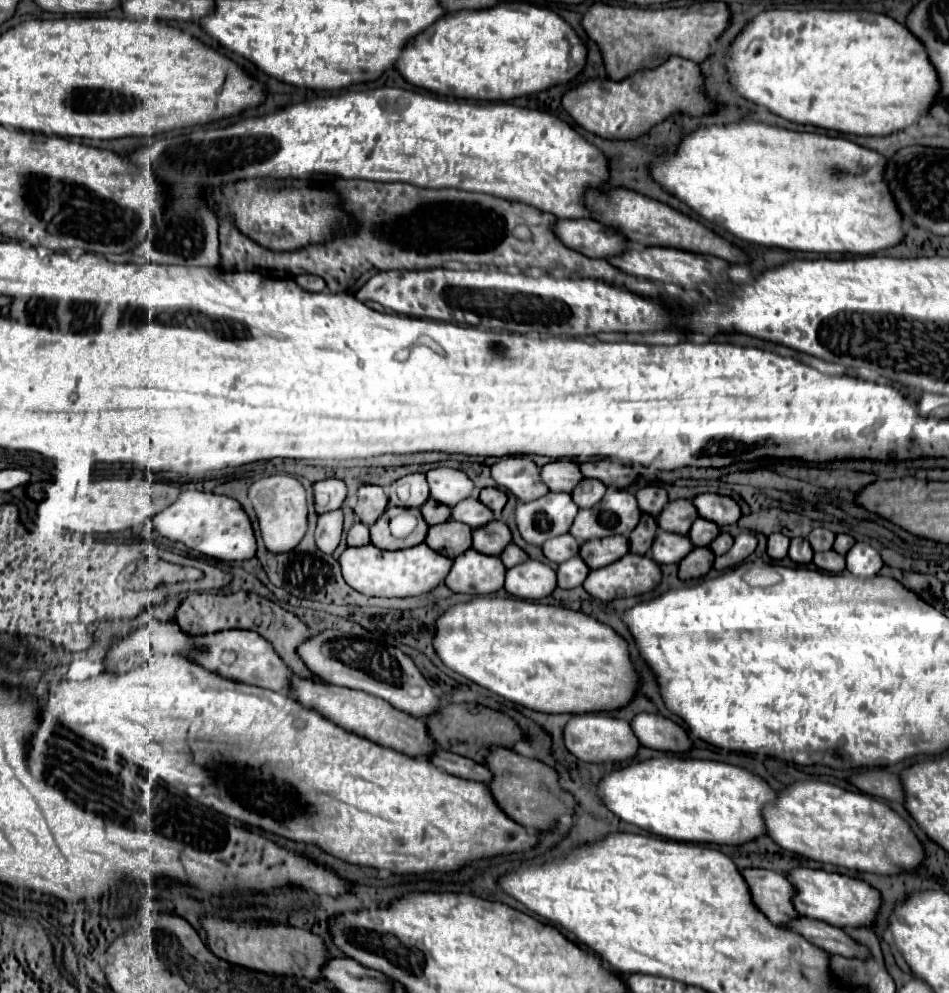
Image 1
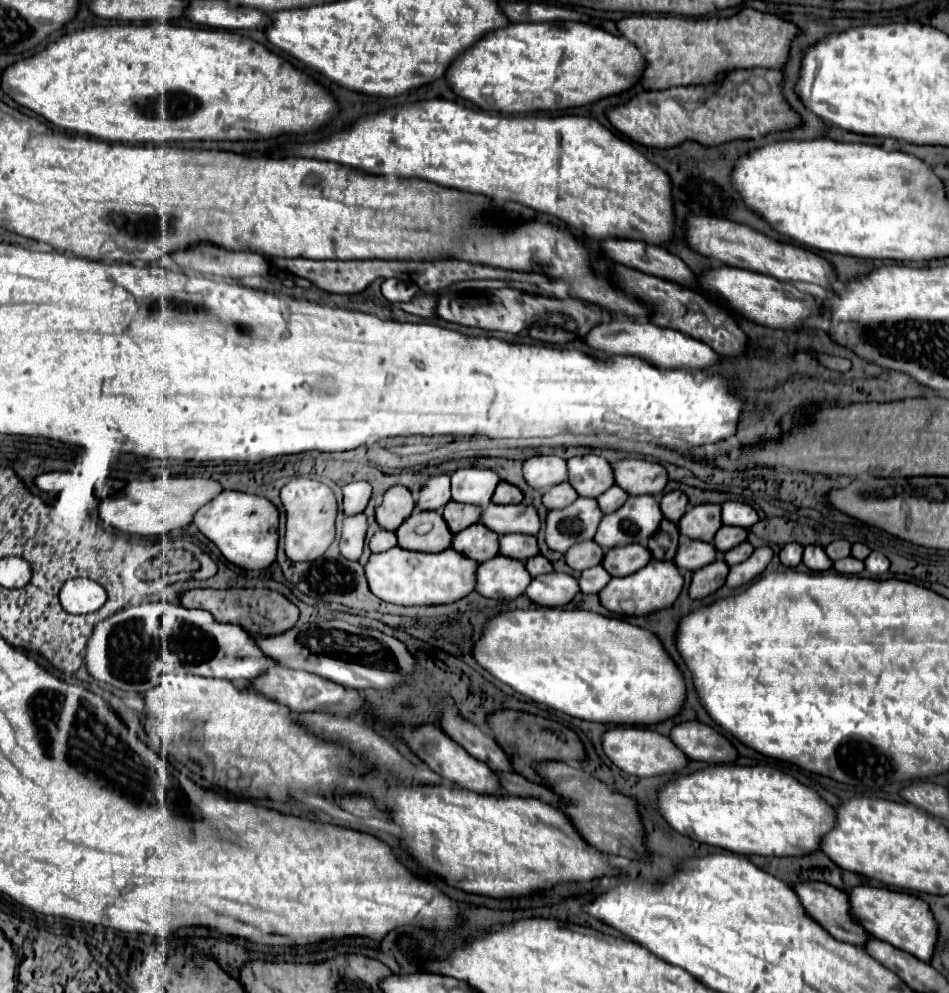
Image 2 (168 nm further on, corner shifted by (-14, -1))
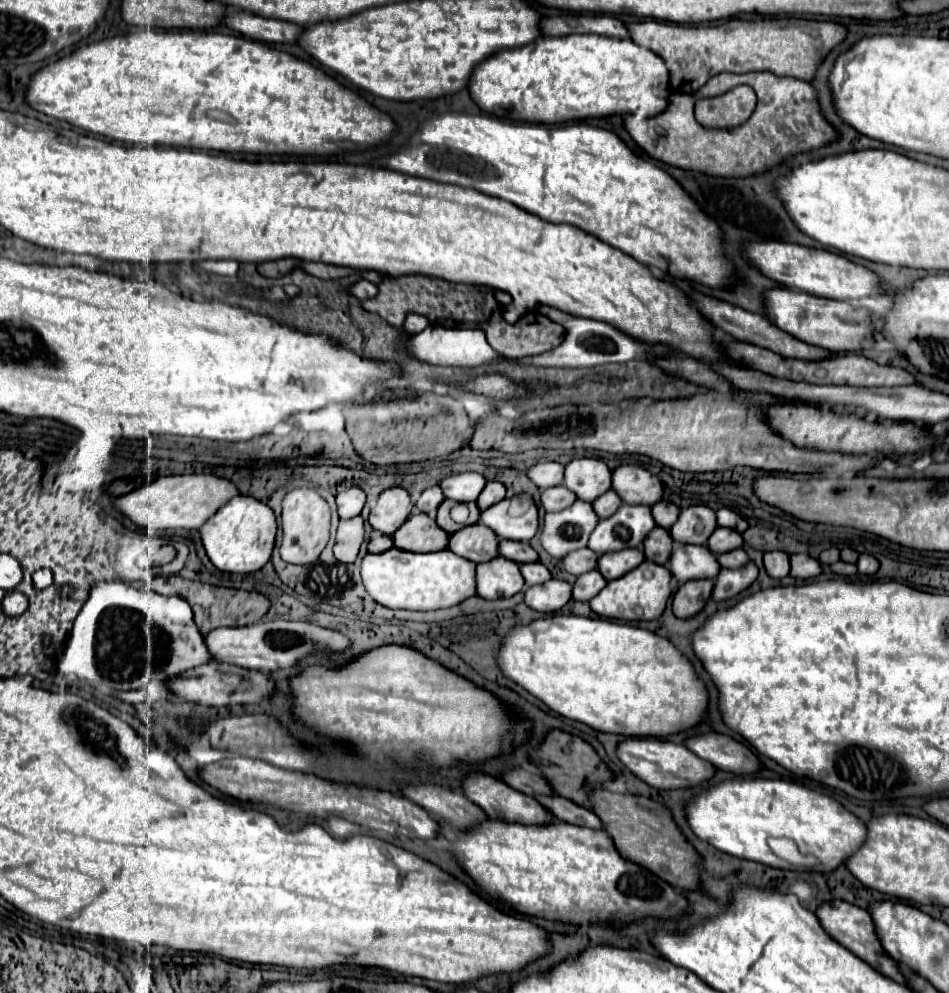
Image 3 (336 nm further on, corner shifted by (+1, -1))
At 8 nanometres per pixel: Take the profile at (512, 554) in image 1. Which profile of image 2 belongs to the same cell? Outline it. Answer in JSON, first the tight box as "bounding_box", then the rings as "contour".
{"bounding_box":[526,555,554,577],"contour":[[[534,555],[534,557],[530,557],[530,559],[526,561],[526,569],[528,569],[528,573],[530,573],[532,577],[554,571],[554,569],[552,569],[552,563],[550,563],[546,557],[542,557],[542,555]]]}

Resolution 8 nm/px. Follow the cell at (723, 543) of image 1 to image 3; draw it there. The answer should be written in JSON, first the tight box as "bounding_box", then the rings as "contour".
{"bounding_box":[717,549,749,569],"contour":[[[733,549],[733,551],[729,551],[729,553],[719,555],[717,561],[719,561],[721,567],[727,567],[727,569],[739,569],[739,567],[743,567],[743,565],[749,563],[749,557],[747,557],[747,553],[745,553],[743,549]]]}

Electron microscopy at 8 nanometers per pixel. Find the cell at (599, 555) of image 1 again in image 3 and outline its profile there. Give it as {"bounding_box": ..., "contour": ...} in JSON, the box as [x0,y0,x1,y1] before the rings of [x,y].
{"bounding_box":[597,549,645,581],"contour":[[[621,549],[615,553],[601,555],[597,569],[607,581],[613,581],[613,579],[619,579],[621,575],[629,573],[643,561],[645,561],[645,555],[641,549]]]}

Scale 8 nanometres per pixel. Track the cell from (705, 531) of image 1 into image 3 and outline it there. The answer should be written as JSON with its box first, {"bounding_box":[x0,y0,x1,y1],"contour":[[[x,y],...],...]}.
{"bounding_box":[709,527,745,555],"contour":[[[717,527],[713,531],[713,535],[709,537],[709,549],[715,555],[721,555],[721,553],[727,553],[727,551],[733,551],[733,549],[739,549],[743,545],[745,545],[743,537],[737,531],[725,529],[725,527]]]}

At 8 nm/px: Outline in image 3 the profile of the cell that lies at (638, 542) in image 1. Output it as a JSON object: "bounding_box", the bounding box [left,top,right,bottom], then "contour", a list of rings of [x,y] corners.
{"bounding_box":[643,527,673,565],"contour":[[[655,527],[643,543],[645,557],[657,565],[667,565],[669,557],[671,557],[671,543],[673,543],[673,539],[671,539],[669,531]]]}

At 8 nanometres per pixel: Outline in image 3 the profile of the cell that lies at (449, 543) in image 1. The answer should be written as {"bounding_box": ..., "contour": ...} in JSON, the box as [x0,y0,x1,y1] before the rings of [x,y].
{"bounding_box":[449,523,499,563],"contour":[[[475,523],[453,533],[449,549],[473,563],[483,563],[499,555],[499,537],[489,527]]]}

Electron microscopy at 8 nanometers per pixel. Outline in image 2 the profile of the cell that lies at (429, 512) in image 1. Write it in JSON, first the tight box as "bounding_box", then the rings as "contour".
{"bounding_box":[442,501,480,533],"contour":[[[450,501],[450,503],[444,505],[444,509],[442,509],[442,517],[444,517],[444,521],[448,523],[450,531],[452,531],[452,533],[458,533],[458,531],[466,529],[468,525],[480,521],[480,507]]]}

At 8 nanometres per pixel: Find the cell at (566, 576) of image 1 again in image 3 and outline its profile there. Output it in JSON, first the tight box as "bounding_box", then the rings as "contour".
{"bounding_box":[573,571,607,601],"contour":[[[589,571],[575,581],[573,599],[575,601],[591,601],[605,585],[607,585],[607,581],[603,579],[603,575],[599,571]]]}

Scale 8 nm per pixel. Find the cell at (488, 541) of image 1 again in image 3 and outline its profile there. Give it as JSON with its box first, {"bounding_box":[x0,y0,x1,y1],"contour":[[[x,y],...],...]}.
{"bounding_box":[499,539,539,565],"contour":[[[503,539],[501,545],[499,545],[499,553],[501,553],[503,557],[519,563],[519,565],[539,561],[535,549],[533,549],[529,543],[525,545],[525,543],[519,543],[519,541],[505,541],[505,539]]]}

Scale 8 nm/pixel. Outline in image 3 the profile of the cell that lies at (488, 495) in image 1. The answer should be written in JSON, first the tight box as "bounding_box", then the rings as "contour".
{"bounding_box":[477,481,505,511],"contour":[[[489,481],[477,499],[477,507],[481,511],[485,511],[487,507],[499,503],[503,497],[505,497],[505,485],[497,483],[497,481]]]}

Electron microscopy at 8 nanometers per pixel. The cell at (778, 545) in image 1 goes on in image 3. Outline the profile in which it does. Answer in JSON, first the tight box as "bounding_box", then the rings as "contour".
{"bounding_box":[765,551,789,579],"contour":[[[783,551],[765,553],[765,569],[773,579],[783,579],[789,575],[789,555]]]}

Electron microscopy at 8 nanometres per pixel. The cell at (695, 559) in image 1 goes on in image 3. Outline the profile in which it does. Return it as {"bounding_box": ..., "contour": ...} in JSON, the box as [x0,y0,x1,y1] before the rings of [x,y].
{"bounding_box":[673,579,715,619],"contour":[[[701,579],[701,581],[687,581],[673,597],[673,613],[679,619],[689,619],[705,609],[707,599],[711,597],[715,581]]]}

